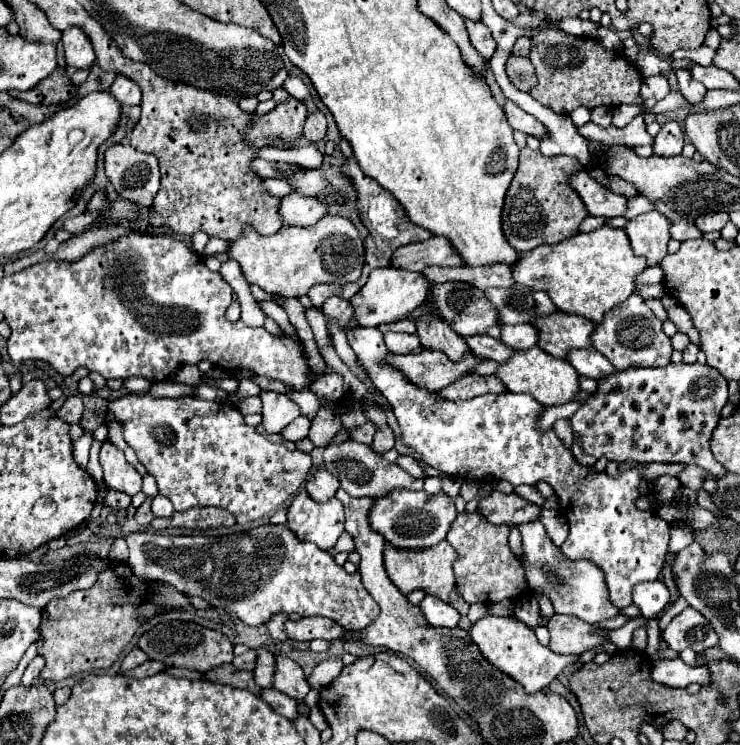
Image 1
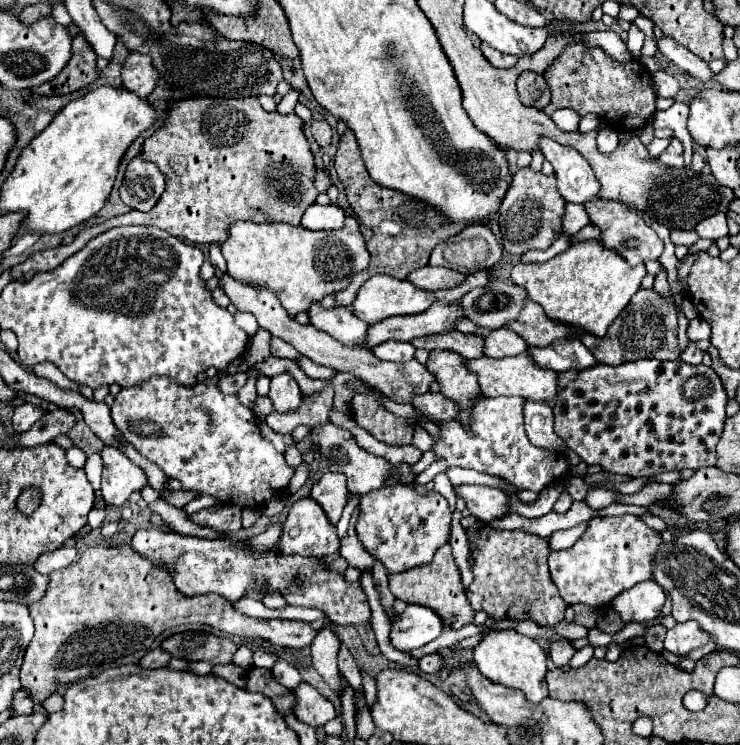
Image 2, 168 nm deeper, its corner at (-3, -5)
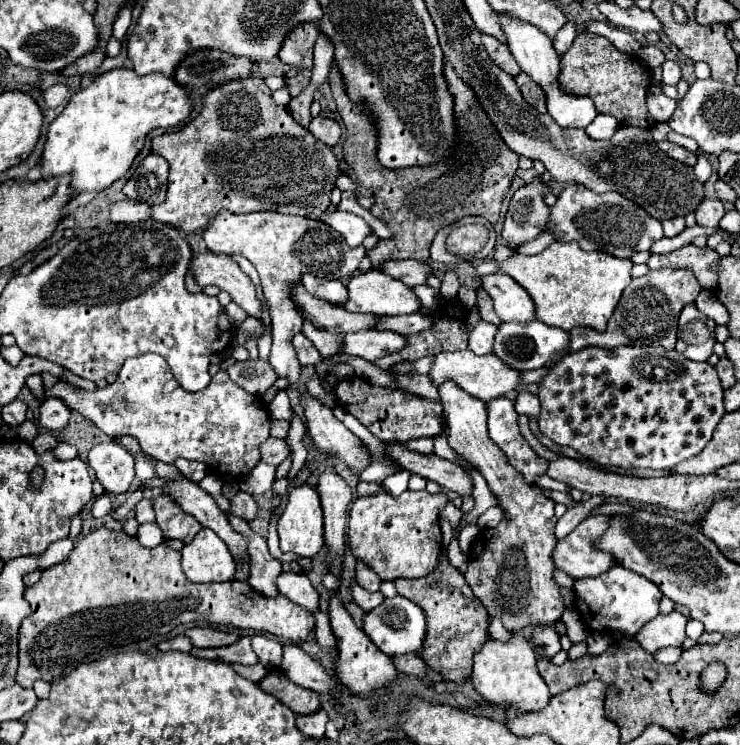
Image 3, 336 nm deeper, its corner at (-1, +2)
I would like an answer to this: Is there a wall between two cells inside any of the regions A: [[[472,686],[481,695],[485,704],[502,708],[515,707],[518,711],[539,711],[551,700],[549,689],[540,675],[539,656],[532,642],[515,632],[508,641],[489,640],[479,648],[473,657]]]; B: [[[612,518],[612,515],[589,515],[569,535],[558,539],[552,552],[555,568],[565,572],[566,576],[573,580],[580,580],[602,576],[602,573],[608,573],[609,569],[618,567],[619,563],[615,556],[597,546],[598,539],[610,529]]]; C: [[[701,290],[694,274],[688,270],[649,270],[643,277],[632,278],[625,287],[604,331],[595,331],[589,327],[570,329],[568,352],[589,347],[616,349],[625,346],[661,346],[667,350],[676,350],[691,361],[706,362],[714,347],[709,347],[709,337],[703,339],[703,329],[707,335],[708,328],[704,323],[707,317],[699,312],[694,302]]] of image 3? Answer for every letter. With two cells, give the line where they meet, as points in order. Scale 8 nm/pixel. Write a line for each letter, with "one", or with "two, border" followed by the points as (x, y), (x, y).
A: one
B: one
C: two, border (693, 302), (690, 301), (686, 304), (678, 314), (675, 349)

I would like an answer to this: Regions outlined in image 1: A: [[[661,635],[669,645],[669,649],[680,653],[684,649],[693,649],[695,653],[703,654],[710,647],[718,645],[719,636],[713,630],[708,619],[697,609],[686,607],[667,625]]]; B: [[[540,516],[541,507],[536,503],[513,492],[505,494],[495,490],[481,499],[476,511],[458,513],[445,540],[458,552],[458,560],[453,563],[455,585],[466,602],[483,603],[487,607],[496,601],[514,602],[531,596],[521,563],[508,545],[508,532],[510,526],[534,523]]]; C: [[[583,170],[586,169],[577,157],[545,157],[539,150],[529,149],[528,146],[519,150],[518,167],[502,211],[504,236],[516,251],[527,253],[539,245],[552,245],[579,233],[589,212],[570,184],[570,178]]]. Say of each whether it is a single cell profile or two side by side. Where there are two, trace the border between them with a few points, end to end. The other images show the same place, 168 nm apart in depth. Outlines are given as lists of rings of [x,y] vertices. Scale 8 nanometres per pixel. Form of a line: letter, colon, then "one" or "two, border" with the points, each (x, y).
A: one
B: two, border (476, 510), (494, 524), (507, 524), (509, 526)
C: one

